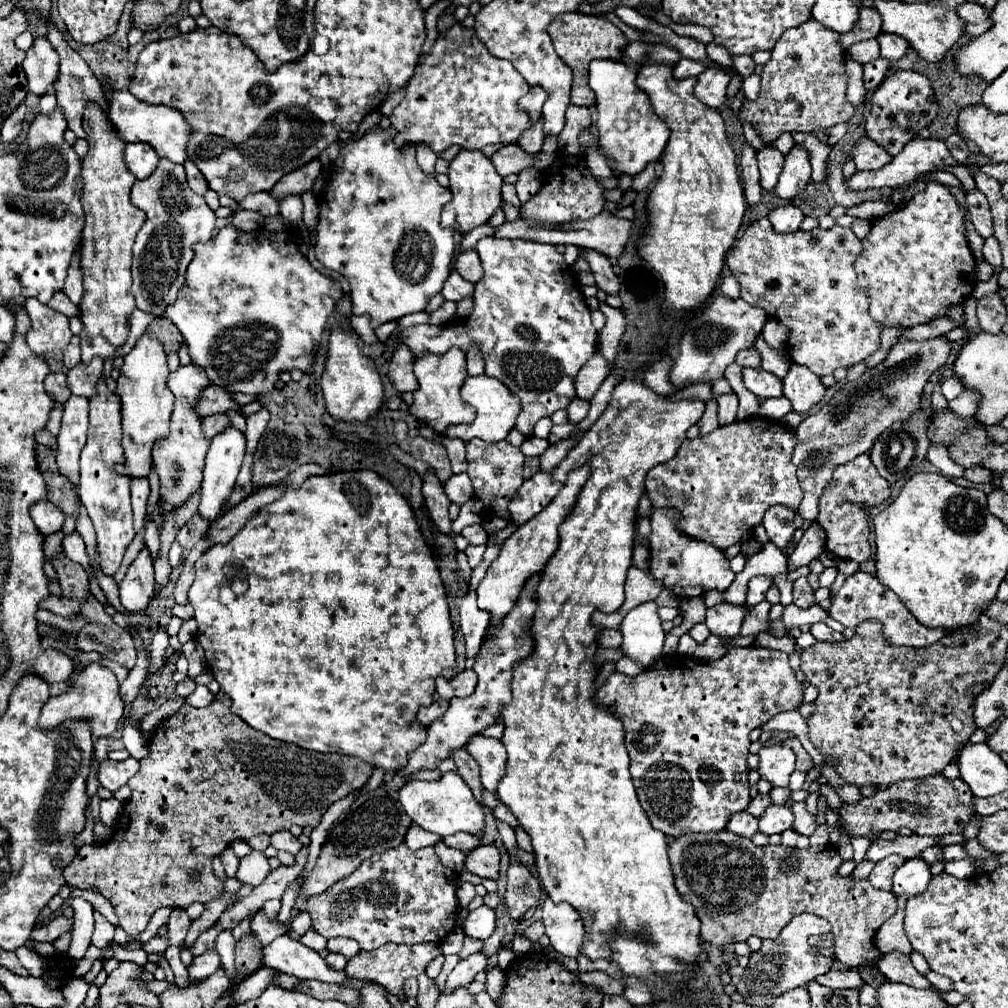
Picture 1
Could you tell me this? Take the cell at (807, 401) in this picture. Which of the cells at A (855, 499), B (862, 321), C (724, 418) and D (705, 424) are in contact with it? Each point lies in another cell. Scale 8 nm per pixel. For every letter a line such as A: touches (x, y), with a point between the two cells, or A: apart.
A: apart
B: touches (808, 368)
C: apart
D: apart

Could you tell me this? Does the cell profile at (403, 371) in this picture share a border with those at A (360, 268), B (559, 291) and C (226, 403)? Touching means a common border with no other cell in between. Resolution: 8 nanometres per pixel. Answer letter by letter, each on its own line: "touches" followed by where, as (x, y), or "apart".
A: apart
B: touches (408, 347)
C: apart

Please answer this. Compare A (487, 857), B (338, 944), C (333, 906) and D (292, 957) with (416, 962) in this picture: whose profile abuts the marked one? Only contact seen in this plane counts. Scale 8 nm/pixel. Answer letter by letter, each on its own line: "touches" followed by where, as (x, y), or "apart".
A: apart
B: touches (355, 955)
C: touches (400, 944)
D: touches (347, 974)

